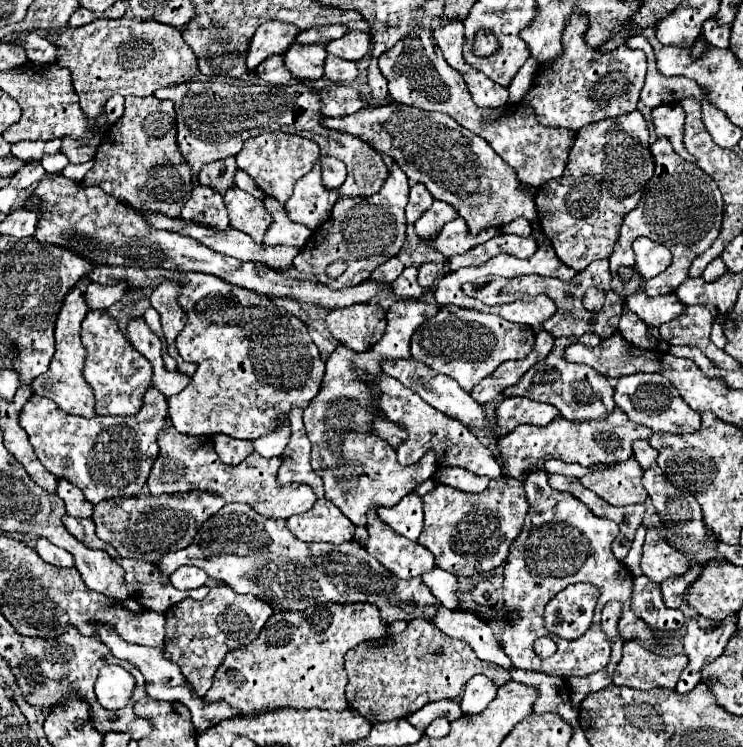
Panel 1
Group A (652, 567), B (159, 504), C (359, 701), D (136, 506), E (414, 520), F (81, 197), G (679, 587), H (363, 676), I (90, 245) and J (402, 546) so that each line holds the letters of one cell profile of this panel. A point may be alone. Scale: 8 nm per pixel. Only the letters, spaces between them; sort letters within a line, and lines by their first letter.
A
B D
C H
E
F I
G
J

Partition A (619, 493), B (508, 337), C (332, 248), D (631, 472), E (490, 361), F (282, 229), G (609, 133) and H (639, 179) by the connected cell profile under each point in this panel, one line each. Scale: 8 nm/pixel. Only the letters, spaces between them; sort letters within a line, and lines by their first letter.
A D
B E
C
F
G H

